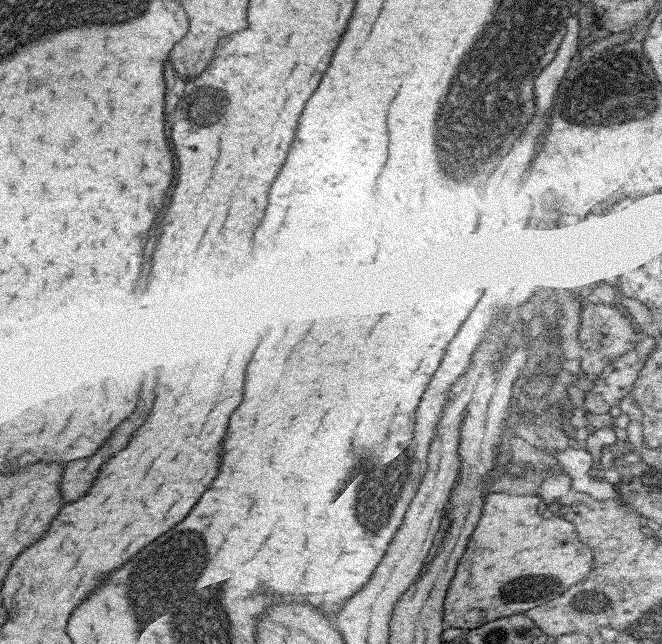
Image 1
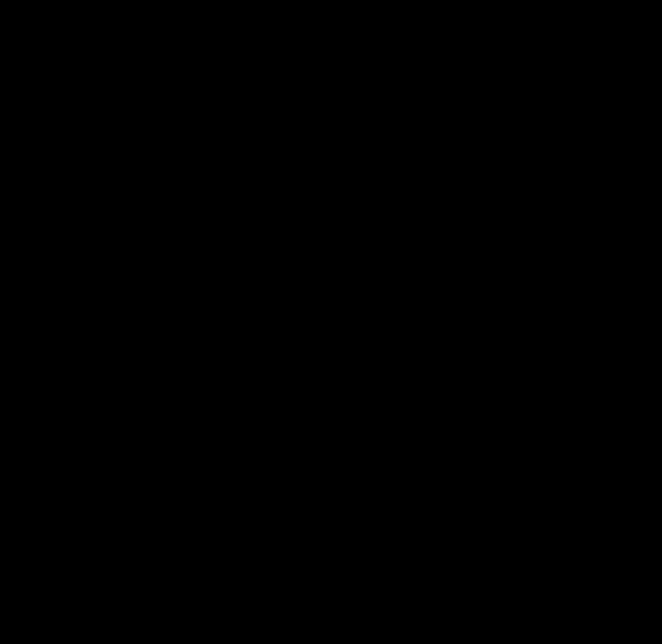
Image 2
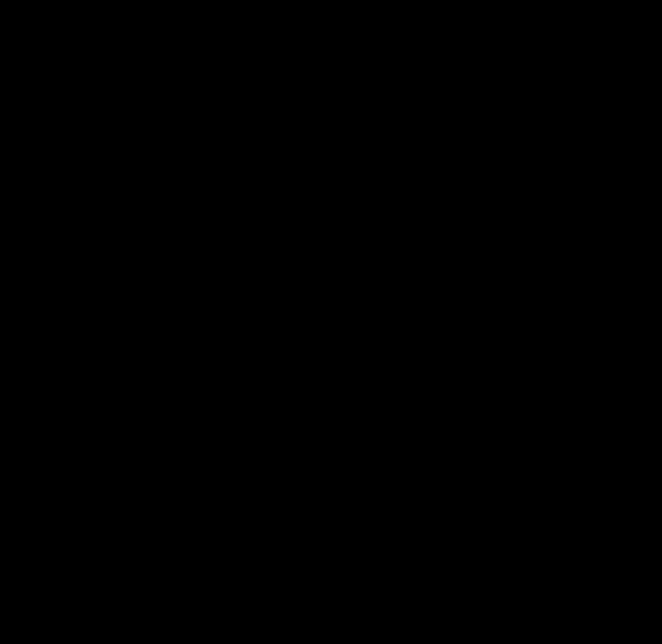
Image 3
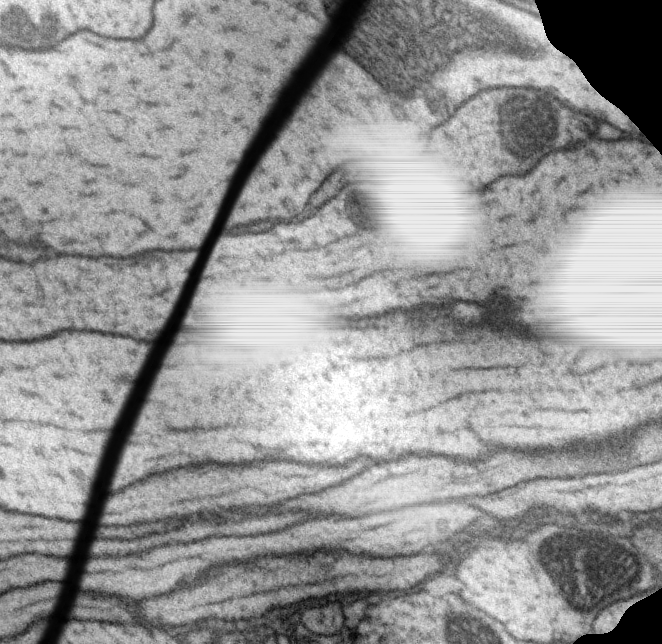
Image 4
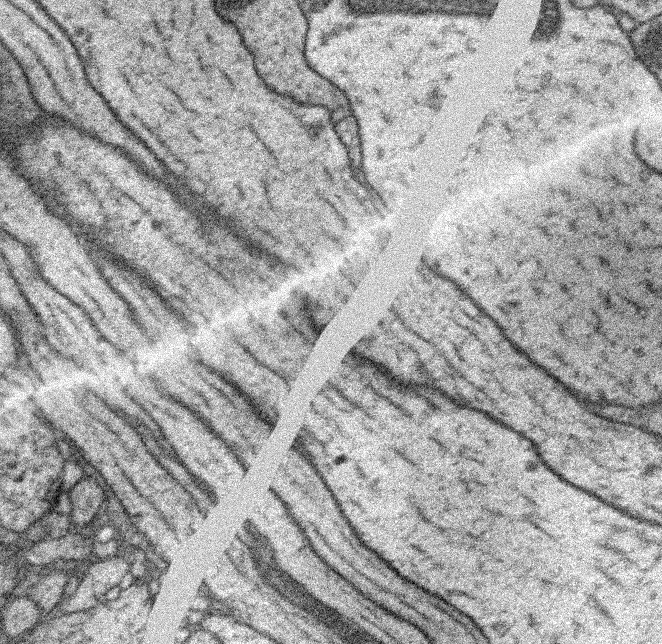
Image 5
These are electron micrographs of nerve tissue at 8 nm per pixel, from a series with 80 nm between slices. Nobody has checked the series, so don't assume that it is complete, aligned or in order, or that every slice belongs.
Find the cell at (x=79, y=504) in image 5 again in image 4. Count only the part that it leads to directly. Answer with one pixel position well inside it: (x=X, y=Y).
(x=328, y=620)

